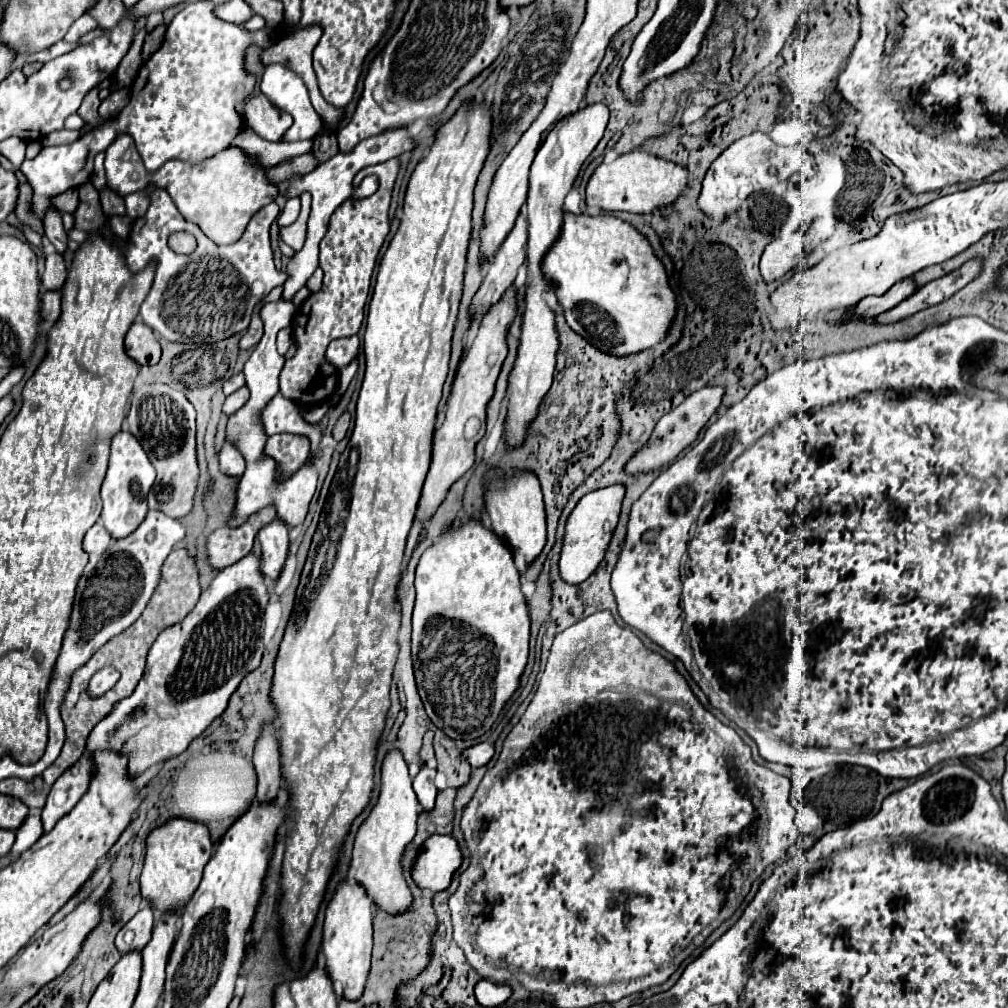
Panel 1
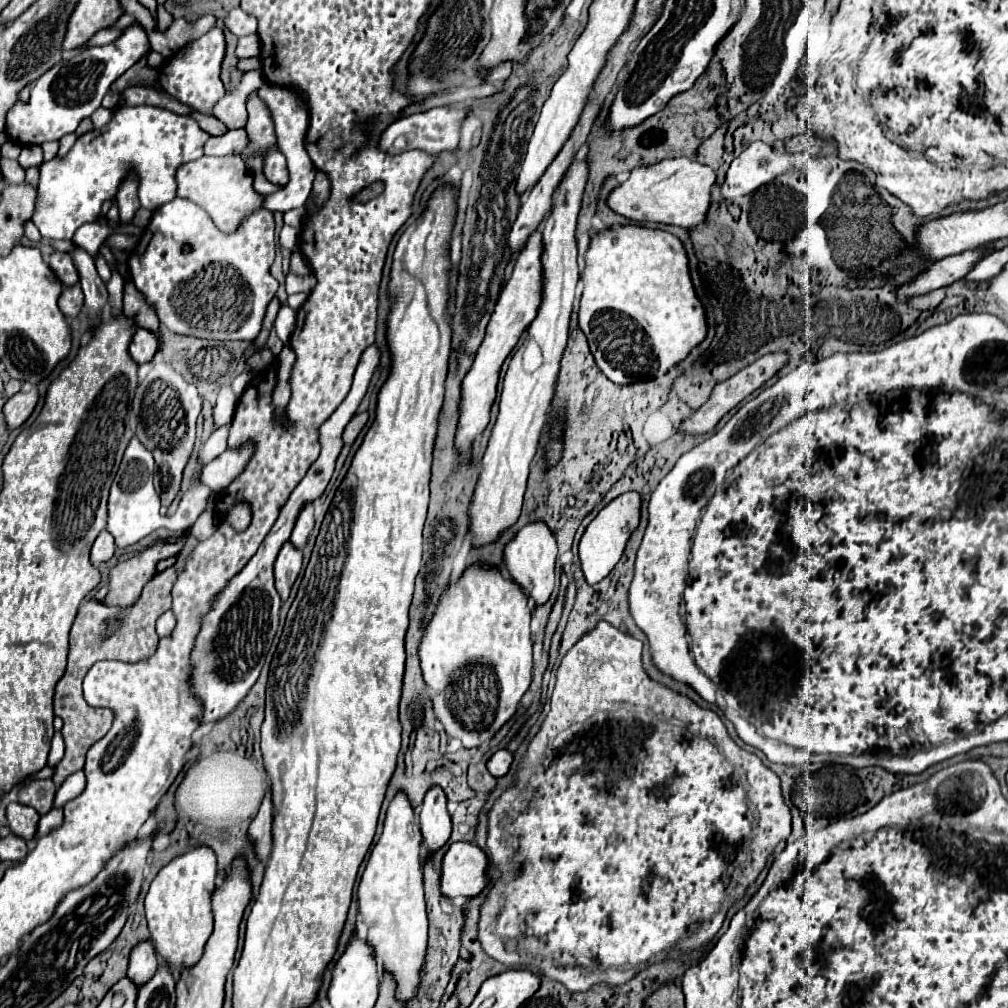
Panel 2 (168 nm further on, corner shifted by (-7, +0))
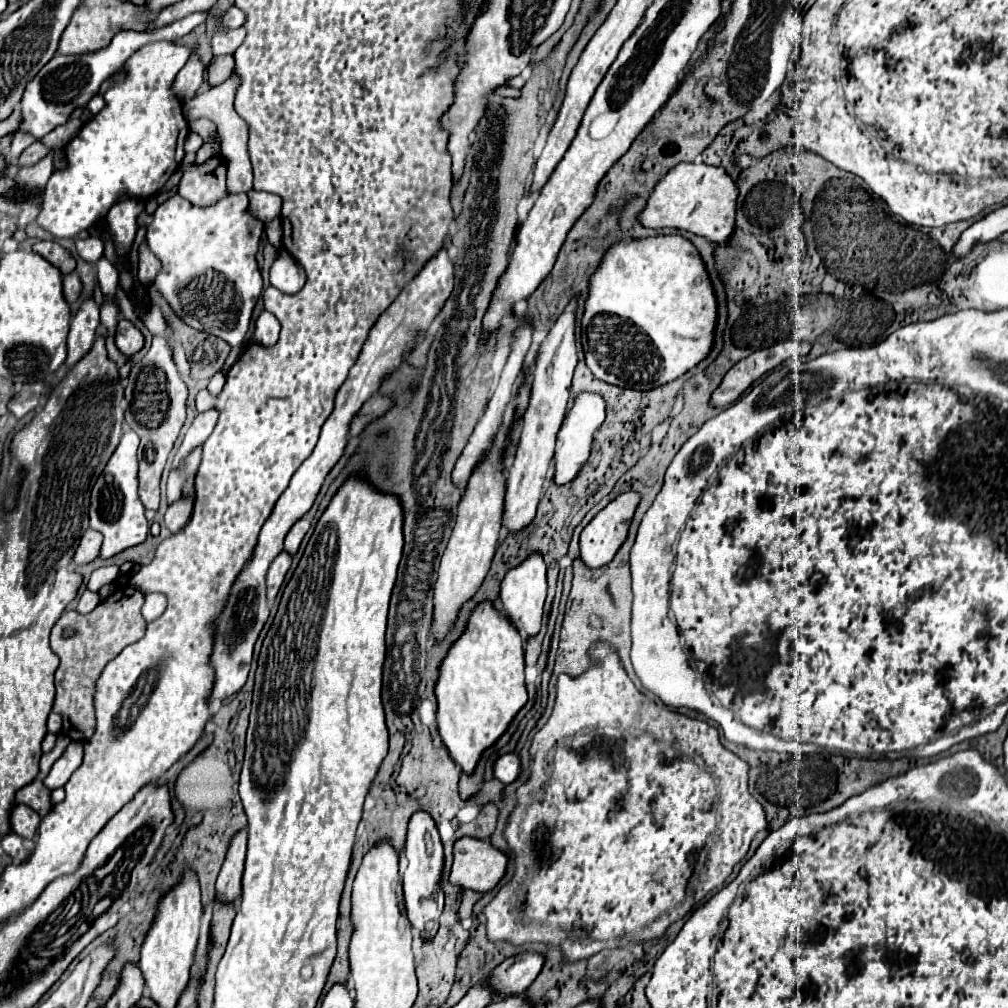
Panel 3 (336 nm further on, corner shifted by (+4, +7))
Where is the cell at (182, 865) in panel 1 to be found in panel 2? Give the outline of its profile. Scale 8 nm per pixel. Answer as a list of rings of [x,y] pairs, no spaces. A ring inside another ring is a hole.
[[[208,847],[192,849],[172,859],[152,881],[146,895],[146,919],[158,961],[168,965],[174,975],[194,967],[202,957],[204,945],[212,935],[210,897],[216,889],[216,855]]]

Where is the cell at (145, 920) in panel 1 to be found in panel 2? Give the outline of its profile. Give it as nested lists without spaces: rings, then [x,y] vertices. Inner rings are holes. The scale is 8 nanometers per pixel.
[[[150,941],[138,943],[130,955],[128,979],[136,983],[136,987],[142,987],[142,983],[148,983],[148,979],[152,979],[156,969],[158,969],[158,959],[152,943]]]

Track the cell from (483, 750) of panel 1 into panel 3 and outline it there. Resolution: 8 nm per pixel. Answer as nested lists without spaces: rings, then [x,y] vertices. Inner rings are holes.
[[[503,754],[493,764],[493,774],[503,784],[513,782],[519,776],[519,756],[517,754]]]

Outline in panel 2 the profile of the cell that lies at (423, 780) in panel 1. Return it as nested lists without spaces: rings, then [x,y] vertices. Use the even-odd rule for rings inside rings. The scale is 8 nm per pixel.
[[[432,787],[426,793],[420,811],[420,831],[422,831],[422,845],[426,849],[424,859],[436,853],[448,839],[450,839],[450,815],[446,809],[446,795],[440,787]]]

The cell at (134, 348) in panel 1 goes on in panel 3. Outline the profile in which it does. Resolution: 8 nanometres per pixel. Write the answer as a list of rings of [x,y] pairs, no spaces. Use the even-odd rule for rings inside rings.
[[[121,318],[119,324],[117,324],[115,344],[117,344],[117,348],[119,348],[125,356],[133,356],[133,354],[137,354],[137,352],[143,348],[145,338],[143,338],[141,330],[139,330],[133,322]]]

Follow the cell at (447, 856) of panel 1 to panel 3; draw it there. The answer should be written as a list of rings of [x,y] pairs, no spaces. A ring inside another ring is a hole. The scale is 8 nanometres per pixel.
[[[459,838],[453,844],[453,866],[449,882],[463,890],[489,892],[503,878],[507,856],[485,840]]]

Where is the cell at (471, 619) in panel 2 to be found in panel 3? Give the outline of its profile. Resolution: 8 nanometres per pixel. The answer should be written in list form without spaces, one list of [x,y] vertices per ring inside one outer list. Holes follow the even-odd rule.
[[[483,600],[481,604],[477,604],[473,610],[471,610],[471,614],[469,614],[469,620],[467,620],[467,626],[465,626],[465,630],[463,630],[463,634],[451,644],[451,648],[449,648],[449,652],[447,652],[447,656],[441,660],[441,664],[439,664],[439,678],[437,678],[437,682],[435,682],[435,694],[437,694],[437,724],[439,724],[439,734],[441,734],[441,740],[445,740],[445,746],[447,746],[447,750],[449,750],[449,754],[453,756],[453,760],[461,766],[461,770],[463,772],[467,772],[467,774],[471,774],[473,772],[473,768],[475,768],[475,764],[477,764],[477,760],[479,760],[479,756],[481,756],[481,752],[485,750],[485,748],[489,748],[505,730],[507,730],[507,726],[509,726],[509,722],[513,720],[513,716],[523,708],[523,704],[527,702],[527,690],[525,690],[525,676],[523,676],[523,638],[519,636],[519,632],[517,632],[517,628],[513,626],[513,622],[495,606],[495,604],[491,604],[491,600]]]

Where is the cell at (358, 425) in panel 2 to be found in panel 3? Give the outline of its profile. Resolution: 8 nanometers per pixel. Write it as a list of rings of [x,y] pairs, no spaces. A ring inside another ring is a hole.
[[[373,396],[371,400],[367,400],[367,402],[363,404],[363,408],[355,414],[355,418],[353,418],[351,424],[349,424],[351,436],[357,436],[367,422],[371,422],[371,420],[377,418],[379,414],[383,414],[391,404],[393,404],[393,402],[391,402],[389,398],[383,398],[383,396]]]

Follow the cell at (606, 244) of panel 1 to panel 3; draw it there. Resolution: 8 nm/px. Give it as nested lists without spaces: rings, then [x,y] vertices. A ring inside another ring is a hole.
[[[659,234],[659,236],[649,236],[649,238],[633,238],[633,240],[619,240],[615,244],[611,244],[597,270],[591,274],[589,278],[589,294],[585,300],[585,312],[581,318],[581,346],[585,352],[585,362],[589,366],[589,370],[603,382],[607,384],[615,384],[621,388],[633,388],[633,390],[651,390],[657,388],[665,382],[671,382],[675,378],[679,378],[681,374],[685,374],[689,368],[693,368],[695,364],[699,364],[711,350],[713,344],[713,328],[715,328],[715,320],[717,320],[717,302],[715,302],[715,294],[713,288],[709,284],[705,266],[701,262],[701,256],[697,252],[697,248],[685,240],[679,234]]]

